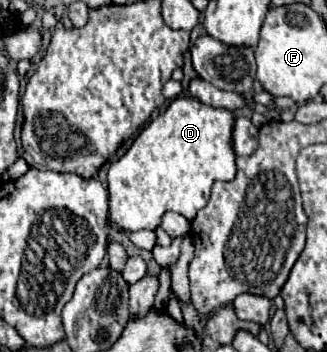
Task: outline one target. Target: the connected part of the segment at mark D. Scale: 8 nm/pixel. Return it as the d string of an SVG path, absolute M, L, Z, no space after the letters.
M177 97L165 113L149 121L143 131L137 135L133 145L125 151L123 157L111 163L109 167L109 221L121 231L155 231L161 225L167 211L185 215L189 221L209 203L211 187L215 181L231 181L235 177L235 153L231 149L231 129L233 115L227 109L215 109L203 105L193 97Z

